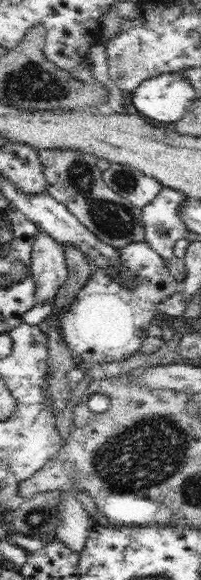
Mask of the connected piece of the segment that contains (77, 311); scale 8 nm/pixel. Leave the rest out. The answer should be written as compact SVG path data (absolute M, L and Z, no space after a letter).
M131 242L127 246L119 249L119 265L122 266L122 270L132 278L134 282L133 288L123 285L115 279L111 273L95 266L92 260L89 260L91 264L91 273L87 285L75 296L73 304L61 312L61 314L54 314L54 298L47 304L35 304L31 310L28 310L23 316L23 322L29 325L38 325L43 321L49 320L51 317L57 317L59 321L59 327L61 327L61 333L63 333L63 339L67 343L67 349L75 355L75 361L82 367L91 367L93 364L102 364L104 362L122 361L123 359L139 353L141 342L146 338L147 327L150 326L151 320L157 314L156 306L159 302L163 302L168 296L171 296L179 287L178 281L169 273L167 269L166 261L161 255L157 254L157 251L151 248L151 245L145 242Z

